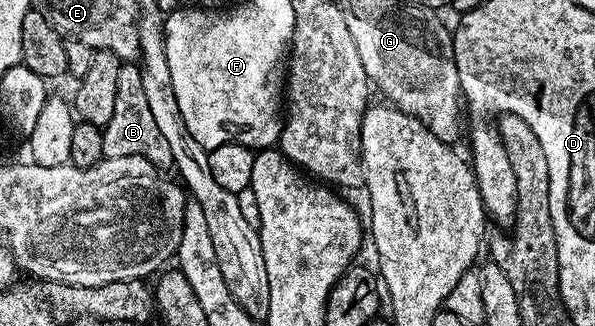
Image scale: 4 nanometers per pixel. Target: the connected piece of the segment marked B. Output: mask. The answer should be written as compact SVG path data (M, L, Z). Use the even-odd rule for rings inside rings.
M123 64L120 77L116 79L116 106L112 108L112 118L102 131L102 157L140 156L148 160L159 171L166 172L173 167L171 149L156 128L155 118L148 108L147 97L144 96L143 83L139 67L134 64Z

